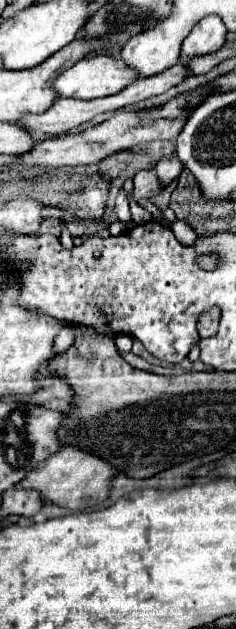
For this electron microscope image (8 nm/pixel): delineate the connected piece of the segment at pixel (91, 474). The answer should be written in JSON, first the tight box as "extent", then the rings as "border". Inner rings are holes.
{"extent":[18,447,116,511],"border":[[[62,447],[52,457],[48,457],[48,461],[42,461],[32,471],[28,471],[26,477],[18,483],[18,487],[38,491],[46,503],[72,509],[72,511],[82,511],[82,509],[100,505],[108,497],[110,481],[114,473],[116,471],[108,463],[100,461],[98,457],[84,453],[82,449]]]}

